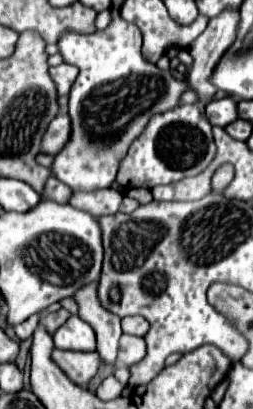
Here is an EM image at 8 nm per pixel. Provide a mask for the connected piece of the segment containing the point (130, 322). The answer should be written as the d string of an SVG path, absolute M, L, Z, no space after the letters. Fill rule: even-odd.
M127 317L127 319L121 319L121 327L123 327L123 333L145 337L149 331L149 321L143 317Z

